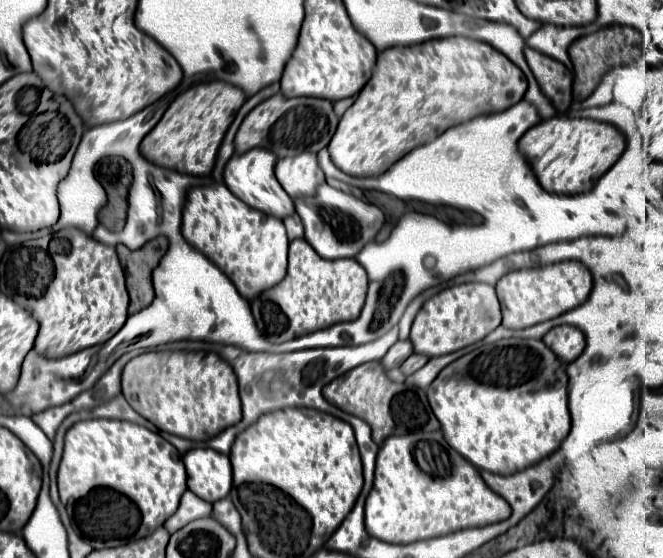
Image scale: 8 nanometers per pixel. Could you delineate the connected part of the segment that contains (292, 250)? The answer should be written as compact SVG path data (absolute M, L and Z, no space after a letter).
M307 240L289 244L289 270L281 284L265 290L251 302L259 332L273 344L281 344L339 322L357 320L367 296L367 272L355 258L325 260Z

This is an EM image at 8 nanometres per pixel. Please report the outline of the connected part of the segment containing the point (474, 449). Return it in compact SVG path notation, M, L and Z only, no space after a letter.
M509 338L495 344L483 344L443 368L427 388L427 398L433 414L441 422L447 444L473 462L475 468L503 476L525 470L553 454L569 434L571 426L565 366L543 340Z

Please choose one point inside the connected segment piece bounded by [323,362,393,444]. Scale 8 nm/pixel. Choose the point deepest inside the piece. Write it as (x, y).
(364, 392)

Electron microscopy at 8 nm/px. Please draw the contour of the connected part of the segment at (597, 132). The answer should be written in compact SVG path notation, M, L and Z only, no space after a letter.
M555 116L527 130L519 140L519 150L533 168L539 184L553 194L589 192L597 180L617 162L625 150L625 138L615 126L595 120L569 120Z

